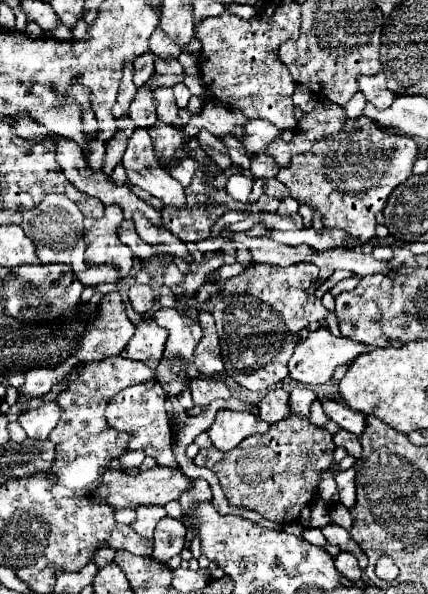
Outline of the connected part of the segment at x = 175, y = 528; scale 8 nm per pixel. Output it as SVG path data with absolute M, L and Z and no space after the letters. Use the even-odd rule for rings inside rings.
M163 518L159 524L157 524L157 530L155 530L155 548L153 548L153 558L157 562L167 562L169 558L177 556L183 548L185 548L185 526L183 522L179 520L173 520L173 518Z

